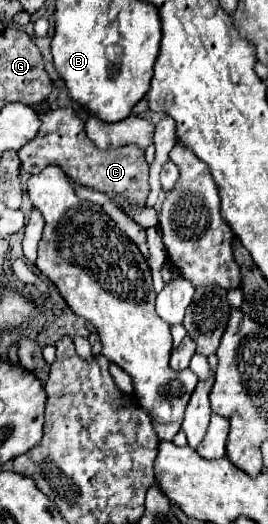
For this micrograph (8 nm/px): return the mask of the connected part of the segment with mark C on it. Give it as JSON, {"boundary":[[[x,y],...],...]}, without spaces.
{"boundary":[[[58,108],[40,116],[40,130],[34,140],[30,140],[22,150],[18,150],[18,158],[22,168],[28,174],[38,174],[46,166],[60,166],[76,184],[88,186],[92,190],[104,192],[106,196],[126,196],[128,202],[144,204],[148,198],[148,162],[144,160],[144,150],[138,146],[124,146],[118,150],[102,152],[84,132],[84,122],[76,116],[72,108]]]}

